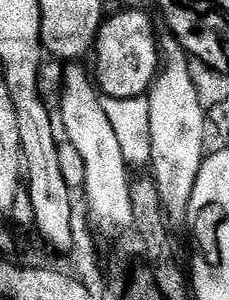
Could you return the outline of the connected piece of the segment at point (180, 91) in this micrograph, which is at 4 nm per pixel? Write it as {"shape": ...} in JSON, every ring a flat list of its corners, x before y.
{"shape":[[166,31,163,34,158,37,160,68,148,90,151,105,149,164,154,167,152,176,160,191,160,203,166,209,167,218,171,222,182,223,185,222,188,203,192,199,192,187,196,187,196,175,200,175,200,167,207,152,208,113,204,105,202,109,202,101,198,98,198,85,190,74,190,54,174,38,173,33]]}

